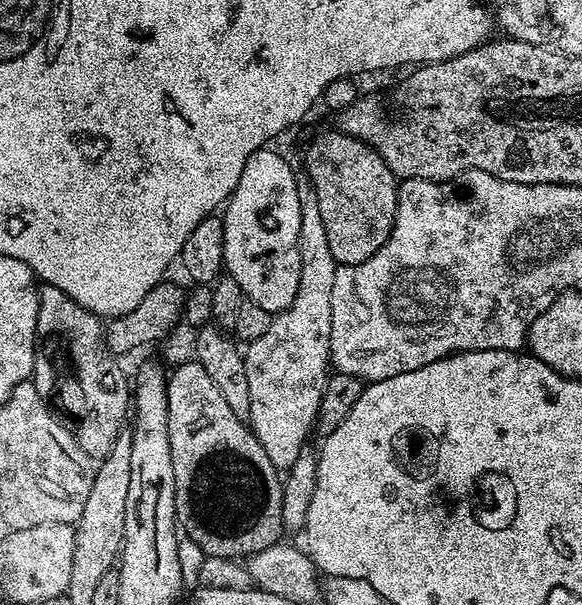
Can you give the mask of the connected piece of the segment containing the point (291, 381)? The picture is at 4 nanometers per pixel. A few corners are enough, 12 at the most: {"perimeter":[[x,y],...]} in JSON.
{"perimeter":[[296,175],[301,278],[242,353],[249,427],[277,470],[305,451],[329,375],[337,267]]}

